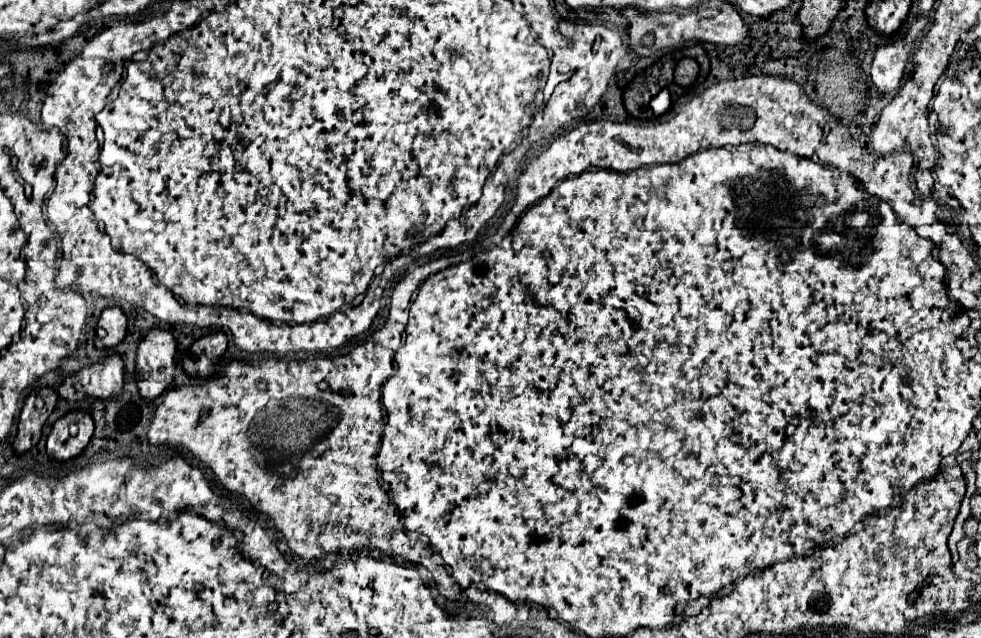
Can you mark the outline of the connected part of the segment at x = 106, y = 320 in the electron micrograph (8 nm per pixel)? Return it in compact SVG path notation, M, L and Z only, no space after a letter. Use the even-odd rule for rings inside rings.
M107 307L103 309L99 323L97 323L97 339L95 345L99 349L115 347L127 335L127 317L121 307Z

